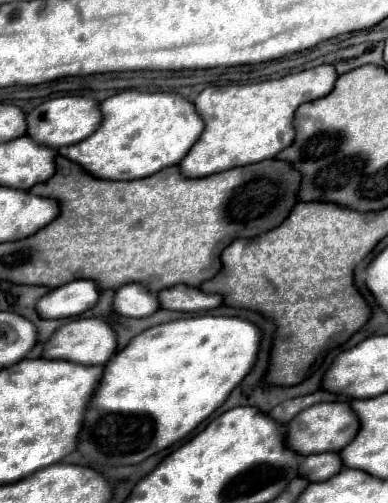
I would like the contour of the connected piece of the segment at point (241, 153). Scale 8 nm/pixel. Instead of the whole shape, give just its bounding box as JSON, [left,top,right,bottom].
[180,65,338,177]

